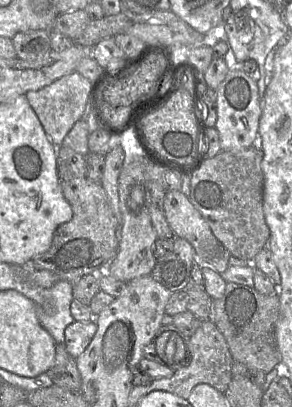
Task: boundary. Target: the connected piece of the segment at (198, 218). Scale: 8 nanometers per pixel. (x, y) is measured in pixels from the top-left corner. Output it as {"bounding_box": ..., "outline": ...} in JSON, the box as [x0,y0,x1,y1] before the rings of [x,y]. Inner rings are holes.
{"bounding_box":[164,190,231,273],"outline":[[[168,190],[164,197],[166,220],[174,236],[187,240],[198,259],[218,273],[228,267],[231,254],[212,233],[208,223],[181,190]]]}

